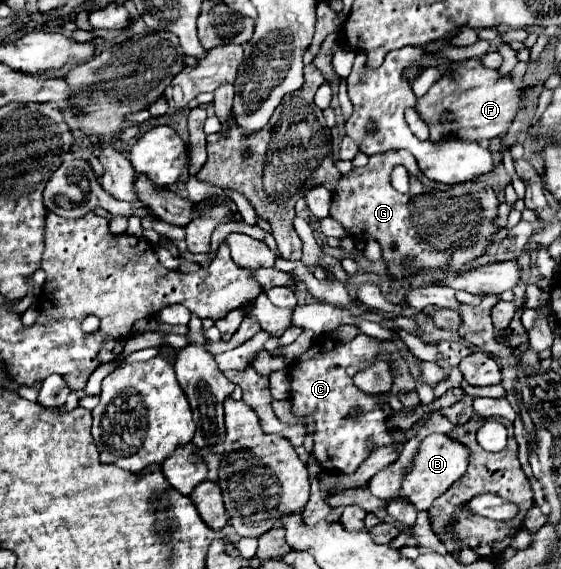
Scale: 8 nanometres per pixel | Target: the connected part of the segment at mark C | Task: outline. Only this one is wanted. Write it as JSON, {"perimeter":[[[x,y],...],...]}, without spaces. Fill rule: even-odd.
{"perimeter":[[[395,330],[391,334],[393,334],[391,340],[377,340],[367,334],[357,334],[351,342],[335,342],[333,338],[321,338],[321,340],[317,338],[315,344],[307,350],[307,354],[295,360],[291,366],[295,370],[295,372],[289,372],[293,414],[297,416],[313,414],[315,418],[313,454],[325,470],[337,468],[339,472],[355,472],[371,452],[367,446],[373,446],[373,450],[377,450],[379,446],[393,444],[393,438],[383,418],[381,402],[387,402],[391,396],[401,398],[403,394],[415,392],[417,380],[409,372],[409,364],[403,358],[403,354],[409,352],[405,342],[399,338]],[[383,352],[389,354],[391,358],[387,360],[393,372],[391,390],[383,394],[365,394],[353,384],[353,380],[347,376],[345,370],[349,366],[365,370],[373,362],[377,362]]]}

